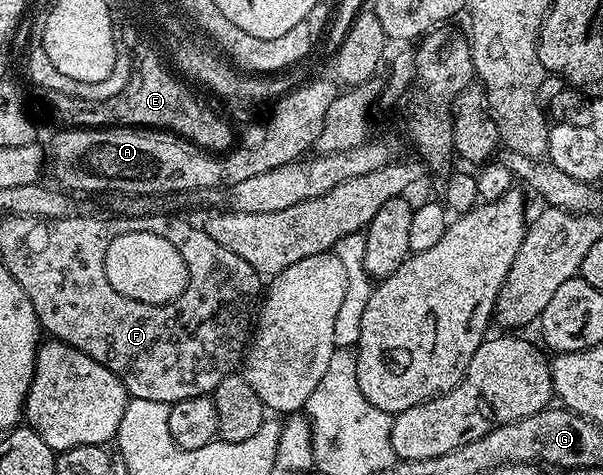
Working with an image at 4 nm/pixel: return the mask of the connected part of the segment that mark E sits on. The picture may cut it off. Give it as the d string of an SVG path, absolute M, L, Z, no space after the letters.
M158 51L139 52L137 56L139 57L138 71L135 72L135 78L123 95L117 96L105 104L99 104L95 101L70 96L64 92L48 91L46 93L48 110L63 123L63 126L71 128L130 126L162 130L172 132L174 136L185 138L199 148L205 148L216 154L226 153L236 143L237 132L234 132L217 113L210 112L182 84L184 81L166 63L163 65L159 61L161 56Z

